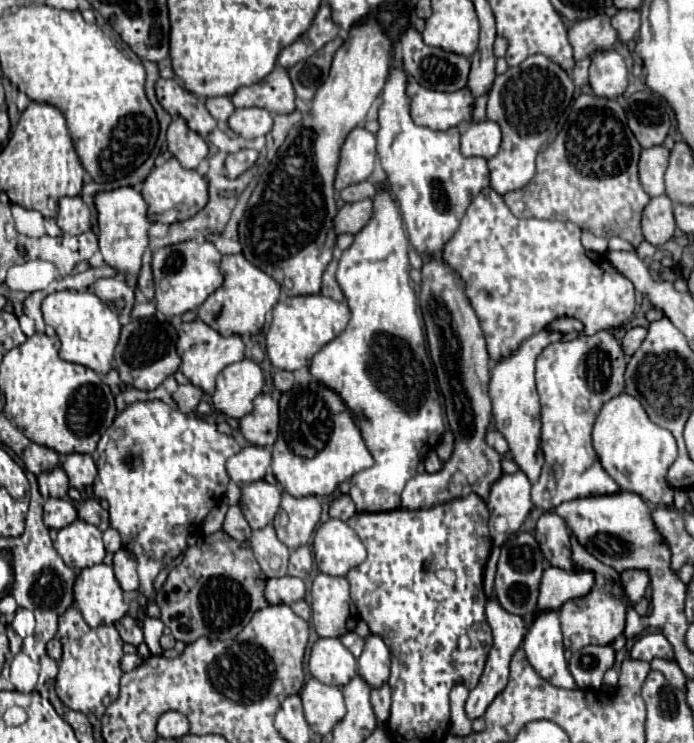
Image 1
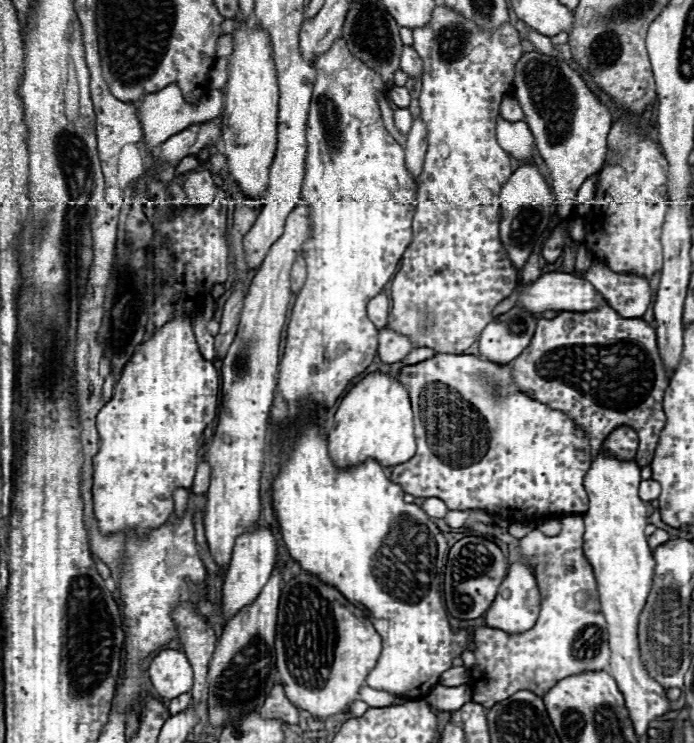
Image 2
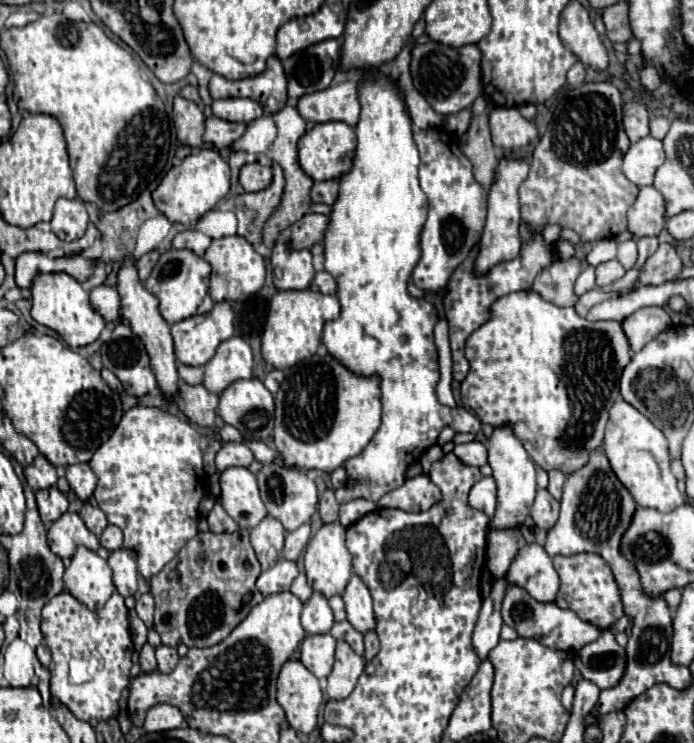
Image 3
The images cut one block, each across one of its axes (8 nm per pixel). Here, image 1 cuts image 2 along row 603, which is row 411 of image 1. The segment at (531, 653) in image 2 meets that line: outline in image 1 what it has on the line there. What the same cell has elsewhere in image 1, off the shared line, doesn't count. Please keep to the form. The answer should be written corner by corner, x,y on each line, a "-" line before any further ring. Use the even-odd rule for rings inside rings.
610,332
550,344
536,362
536,388
542,404
544,466
540,480
532,486
538,508
556,508
562,502
620,492
620,486
604,472
592,448
592,426
604,402
624,392
626,360
620,344

